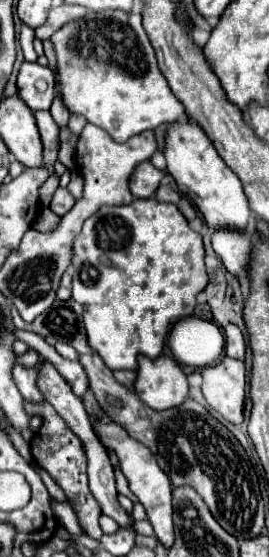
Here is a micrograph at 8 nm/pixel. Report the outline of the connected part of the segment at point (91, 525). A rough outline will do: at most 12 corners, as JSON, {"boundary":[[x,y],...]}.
{"boundary":[[49,403],[43,419],[33,459],[65,491],[79,525],[101,539],[101,507],[87,487],[81,439]]}

